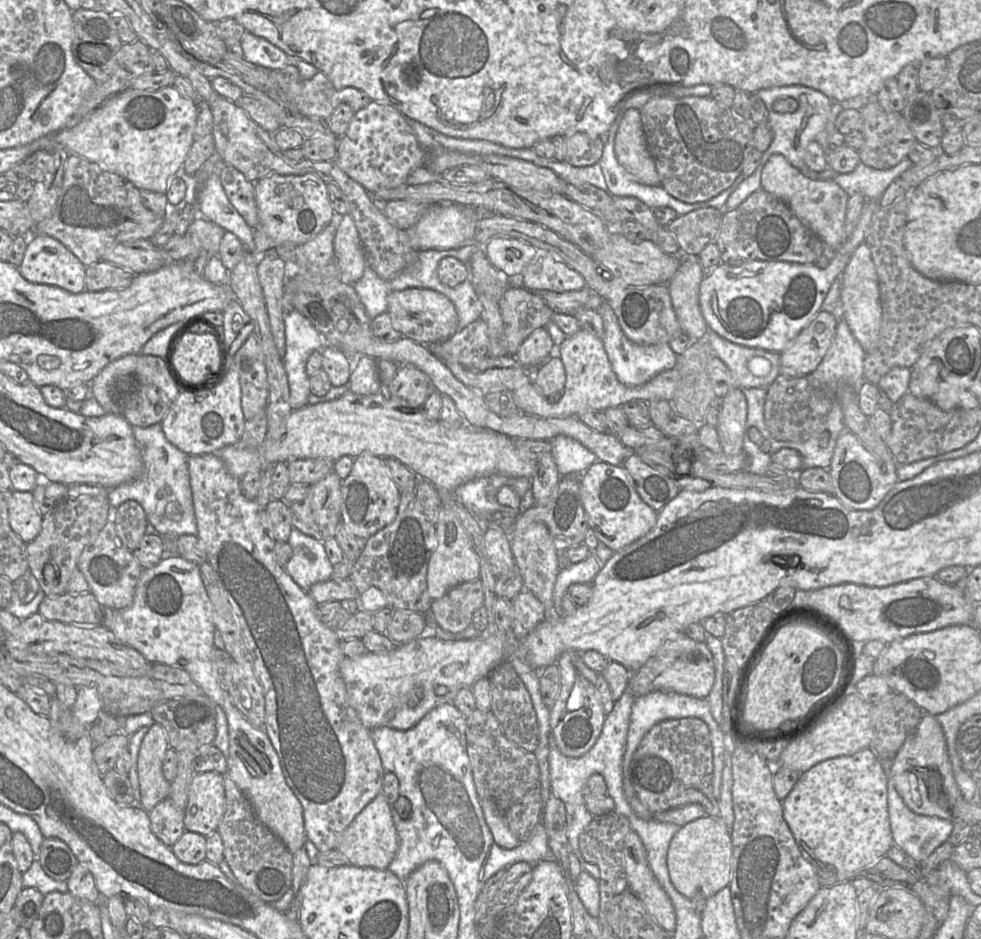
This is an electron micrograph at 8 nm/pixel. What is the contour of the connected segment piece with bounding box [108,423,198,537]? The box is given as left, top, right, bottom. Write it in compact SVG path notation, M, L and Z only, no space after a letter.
M161 423L149 427L133 426L133 434L141 451L142 470L134 480L109 489L108 501L111 507L117 508L127 500L136 500L144 508L148 522L159 535L197 535L188 455L167 440Z

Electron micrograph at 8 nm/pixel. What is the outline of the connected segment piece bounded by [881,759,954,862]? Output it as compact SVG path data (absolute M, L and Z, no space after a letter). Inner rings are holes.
M893 759L882 760L881 764L887 777L888 813L893 843L914 860L923 862L937 847L948 840L954 823L938 817L923 816L910 810L893 783L891 777Z

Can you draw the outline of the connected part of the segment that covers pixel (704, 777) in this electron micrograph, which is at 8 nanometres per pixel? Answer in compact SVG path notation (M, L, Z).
M694 717L664 720L643 737L630 763L631 783L641 803L651 812L700 804L708 816L721 817L713 795L713 751L706 723Z

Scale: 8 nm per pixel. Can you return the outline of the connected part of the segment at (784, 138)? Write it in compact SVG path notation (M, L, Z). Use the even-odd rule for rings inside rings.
M802 84L768 87L756 91L756 94L762 99L769 112L768 125L770 126L773 133L773 140L769 146L769 151L766 153L764 158L770 158L770 156L773 154L781 154L790 162L792 166L797 168L805 177L811 180L821 180L818 179L819 172L815 172L809 169L809 167L806 165L804 161L804 154L808 144L812 141L816 141L821 145L823 151L825 152L827 156L827 164L828 164L828 158L831 150L828 144L828 133L826 131L826 126L829 119L833 100L822 91L813 88L811 86L802 85ZM791 97L798 102L797 110L795 110L794 112L780 113L780 112L776 112L773 109L773 103L775 102L776 99L791 98Z

